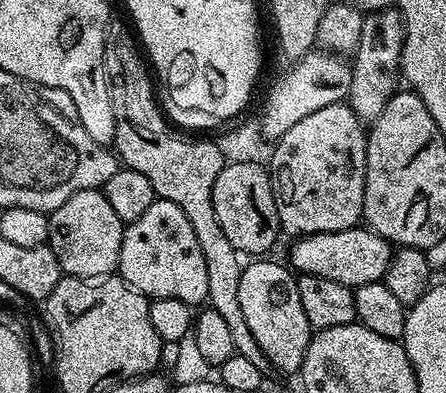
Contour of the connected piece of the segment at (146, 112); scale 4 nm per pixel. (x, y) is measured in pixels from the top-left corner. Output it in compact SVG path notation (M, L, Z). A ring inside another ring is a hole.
M110 23L107 40L111 45L112 55L114 52L121 56L121 72L125 75L125 93L121 100L119 96L119 115L112 147L124 167L139 170L139 174L147 177L147 182L151 182L158 198L175 202L175 206L179 206L179 210L187 214L187 222L191 222L191 230L195 230L195 239L199 241L199 250L203 250L203 262L207 262L208 307L213 308L215 314L221 315L231 329L234 353L248 358L254 366L259 366L261 372L268 373L271 365L267 354L259 350L259 342L255 342L255 337L251 335L251 329L243 319L243 309L239 306L242 253L231 246L227 234L223 234L223 226L219 226L219 218L215 218L213 187L215 178L219 178L219 174L225 169L225 158L220 153L216 139L192 140L191 137L176 132L165 121L165 116L157 109L157 100L153 97L155 80L147 67L146 57L139 51L134 37L130 36L125 33L123 25Z

